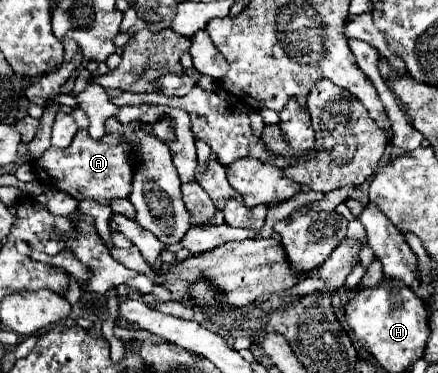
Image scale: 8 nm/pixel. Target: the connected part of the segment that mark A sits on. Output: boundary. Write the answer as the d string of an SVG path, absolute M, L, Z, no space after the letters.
M78 131L66 149L50 147L34 159L34 169L40 183L64 191L76 201L90 197L102 205L110 205L114 197L128 197L132 185L132 159L124 149L124 141L116 135L94 141L88 137L88 131Z

